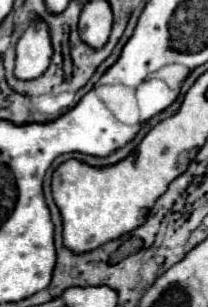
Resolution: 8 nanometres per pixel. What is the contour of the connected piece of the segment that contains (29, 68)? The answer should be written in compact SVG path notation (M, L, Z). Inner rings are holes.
M32 19L16 45L16 79L30 81L44 75L50 67L53 47L46 23Z

